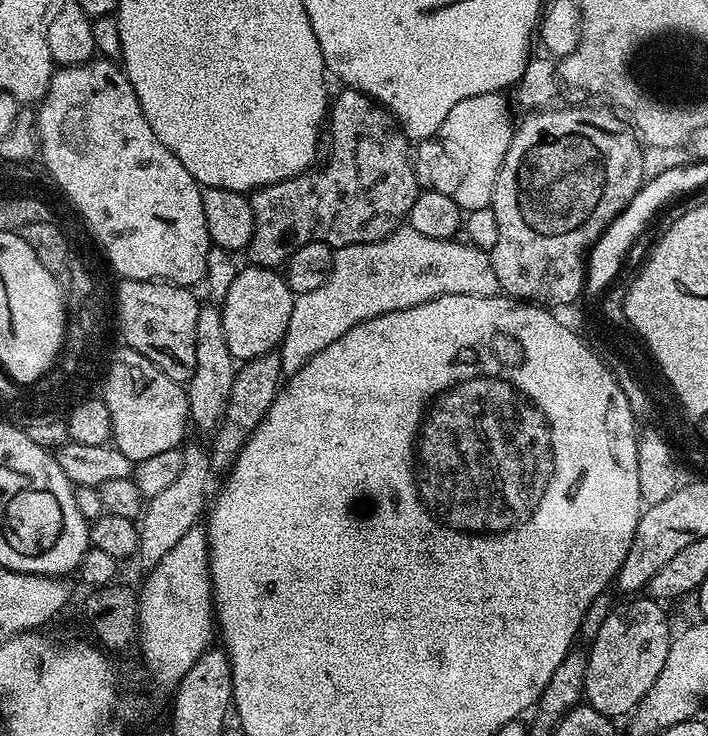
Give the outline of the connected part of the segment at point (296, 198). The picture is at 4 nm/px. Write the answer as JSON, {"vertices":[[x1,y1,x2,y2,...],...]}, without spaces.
{"vertices":[[345,87,344,92,335,93,334,99,330,104,330,128,332,124,332,153,328,156,328,161,319,168,313,167,306,172,299,172,296,176,290,177,289,180,280,180,276,184,268,184,265,188,257,188,251,193,252,202,252,237,246,249,246,256,249,256,251,263,258,268,275,268,287,265,288,259,297,252,302,246,306,246,310,242,322,242,329,244,333,250,342,246,350,246,351,244,365,244,366,242,374,242,386,238,397,228,401,227,402,221,407,217,410,206,414,206,416,197,420,195,422,189,417,184,415,170,413,168,413,157,410,155,410,141,404,135,397,119,382,104,371,100,365,92,355,92,350,87]]}

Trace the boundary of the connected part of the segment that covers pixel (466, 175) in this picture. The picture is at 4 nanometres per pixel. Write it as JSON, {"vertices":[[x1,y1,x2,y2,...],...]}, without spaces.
{"vertices":[[498,92,478,94,474,98,466,98,446,114,446,122,442,122,439,135,462,157,461,181,455,193,456,204,461,213,492,207,494,198,494,182,498,178,498,170,506,158,506,150,512,141,514,120,508,117,508,104,505,97]]}

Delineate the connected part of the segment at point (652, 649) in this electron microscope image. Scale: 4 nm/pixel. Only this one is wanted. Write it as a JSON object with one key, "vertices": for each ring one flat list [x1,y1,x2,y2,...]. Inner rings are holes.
{"vertices":[[651,598,625,600,628,600,625,604,617,603,613,607,597,636,590,641,592,649,586,652,588,665,583,699,588,706,611,718,627,717,650,686,654,686,674,639,674,632,668,629,668,616,657,601]]}

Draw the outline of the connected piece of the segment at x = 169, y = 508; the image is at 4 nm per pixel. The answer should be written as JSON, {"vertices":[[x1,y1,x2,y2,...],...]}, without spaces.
{"vertices":[[190,444,183,449,184,461,177,480,162,490,162,494,147,501,146,511,139,521,140,551,138,560,145,564,145,569,150,570,158,562,162,562,162,558,166,558,166,554,170,554,170,550,174,550,174,546,179,540,189,530,197,527,205,515,206,500,204,504,204,495,208,492,208,483,211,482,212,476,214,477,212,458,205,449,203,452,198,445]]}

